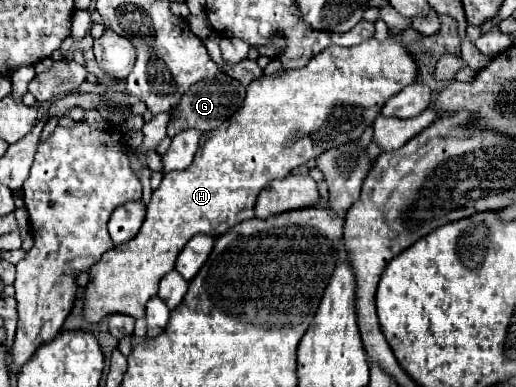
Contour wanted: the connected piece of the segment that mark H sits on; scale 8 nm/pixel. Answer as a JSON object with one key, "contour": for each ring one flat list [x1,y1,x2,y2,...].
{"contour":[[391,35,379,43,377,39,365,39,365,43,357,45,357,47,327,47,321,55,315,55,305,67,301,69,281,69,273,75,261,75,261,79,255,79,249,87,247,87,247,97,245,97,245,103,243,107,229,119,229,123,223,123,221,127,201,135,201,143,199,143,199,149,197,149,197,155,195,155,195,161,191,163,191,167,183,169,183,171,173,171,173,173,165,173,163,175,163,181,161,185,153,191,151,195,151,201,149,201,149,215,145,217,143,221,143,227,141,231,135,235,135,239,127,241,125,245,115,245,113,249,109,249,103,259,99,263,95,263,91,269,89,269,89,283,85,287,85,303,83,303,83,317,89,321,89,323,99,323,105,315,115,315,115,313,121,313,121,315,131,315,131,317,145,317,145,305,149,301,149,297,157,295,157,287,159,287,159,281,163,275,167,275,169,271,173,271,175,267,175,259,177,255,181,253,181,249,185,247,185,243,197,235,197,233,207,233,207,235,213,235,213,237,219,237,223,235,225,231,229,231,229,227,245,221,245,219,251,219,255,217,253,213,253,205,255,205,255,199,257,199,257,193,273,179,283,179,287,177,295,167,299,165,305,165,309,159,315,159,317,155,321,155,321,151,327,151,329,147,339,147,341,143,347,143,351,139,357,139,363,135,365,127,369,123,373,123,373,119,377,117,377,113,381,111,381,107,385,105,385,101,389,97,393,97,395,93,399,93,403,87,415,83,415,75,417,75,417,65,415,61,411,59,411,55,405,51,403,43,399,41,399,35]]}

